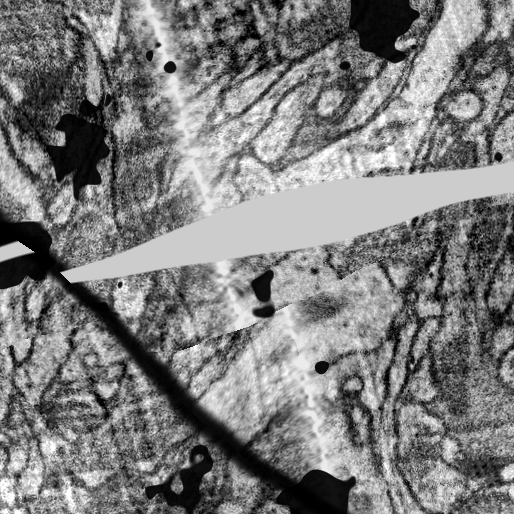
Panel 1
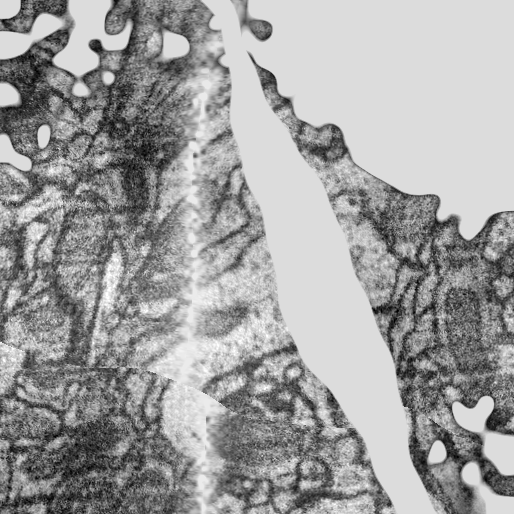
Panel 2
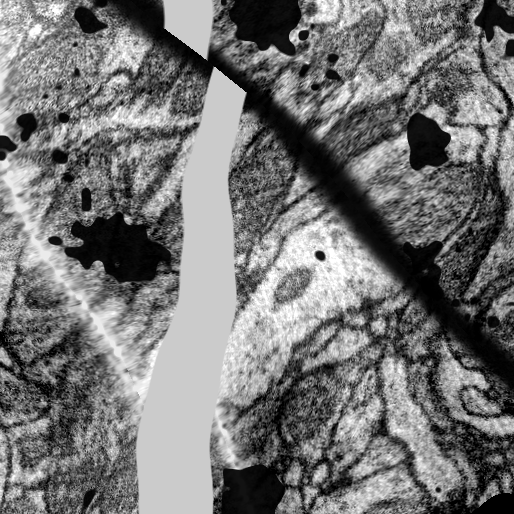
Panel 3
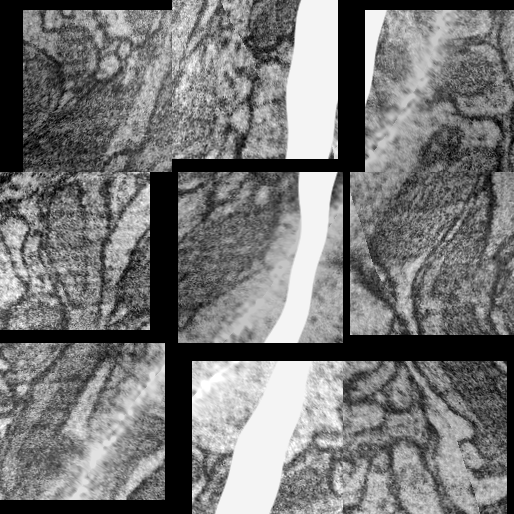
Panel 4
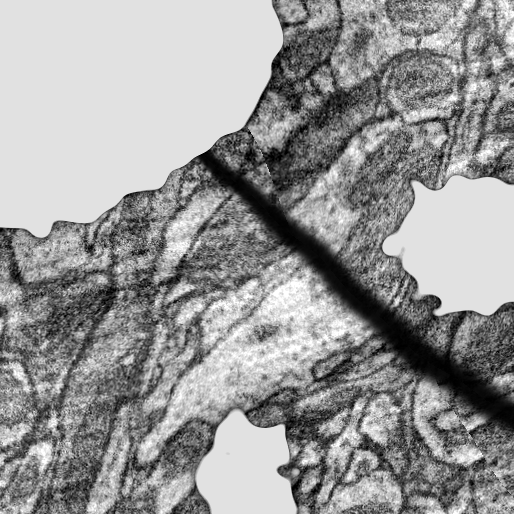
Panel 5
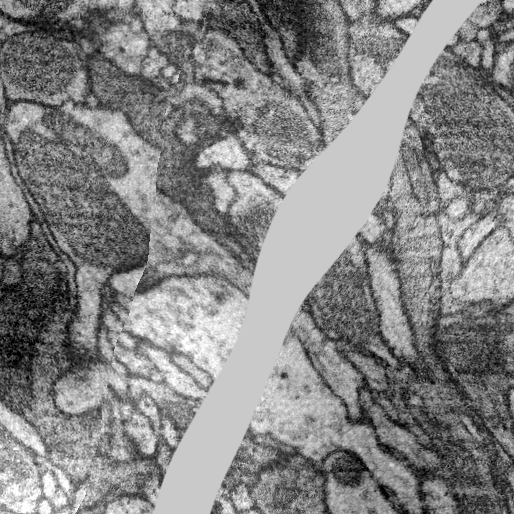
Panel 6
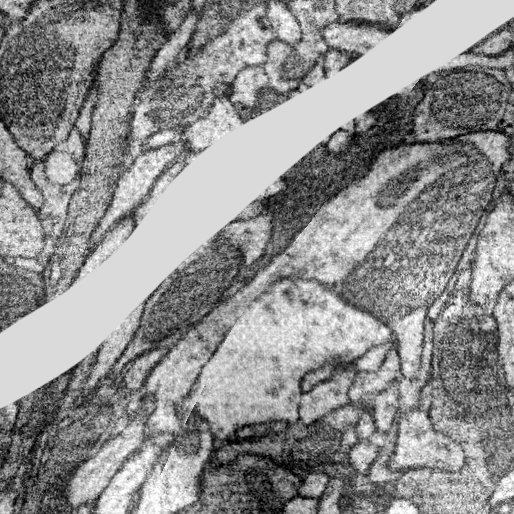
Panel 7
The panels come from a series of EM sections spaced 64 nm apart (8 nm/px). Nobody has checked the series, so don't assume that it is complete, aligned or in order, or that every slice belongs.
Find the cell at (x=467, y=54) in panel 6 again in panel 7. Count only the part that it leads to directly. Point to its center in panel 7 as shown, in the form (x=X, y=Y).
(x=12, y=3)

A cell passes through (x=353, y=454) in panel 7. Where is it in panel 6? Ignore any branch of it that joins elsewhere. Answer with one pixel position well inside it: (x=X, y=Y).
(x=145, y=439)

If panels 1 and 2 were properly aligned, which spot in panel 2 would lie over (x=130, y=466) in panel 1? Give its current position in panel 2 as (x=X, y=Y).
(x=96, y=472)

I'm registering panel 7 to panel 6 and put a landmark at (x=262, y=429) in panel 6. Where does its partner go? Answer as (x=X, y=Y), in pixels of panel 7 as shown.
(x=284, y=410)

